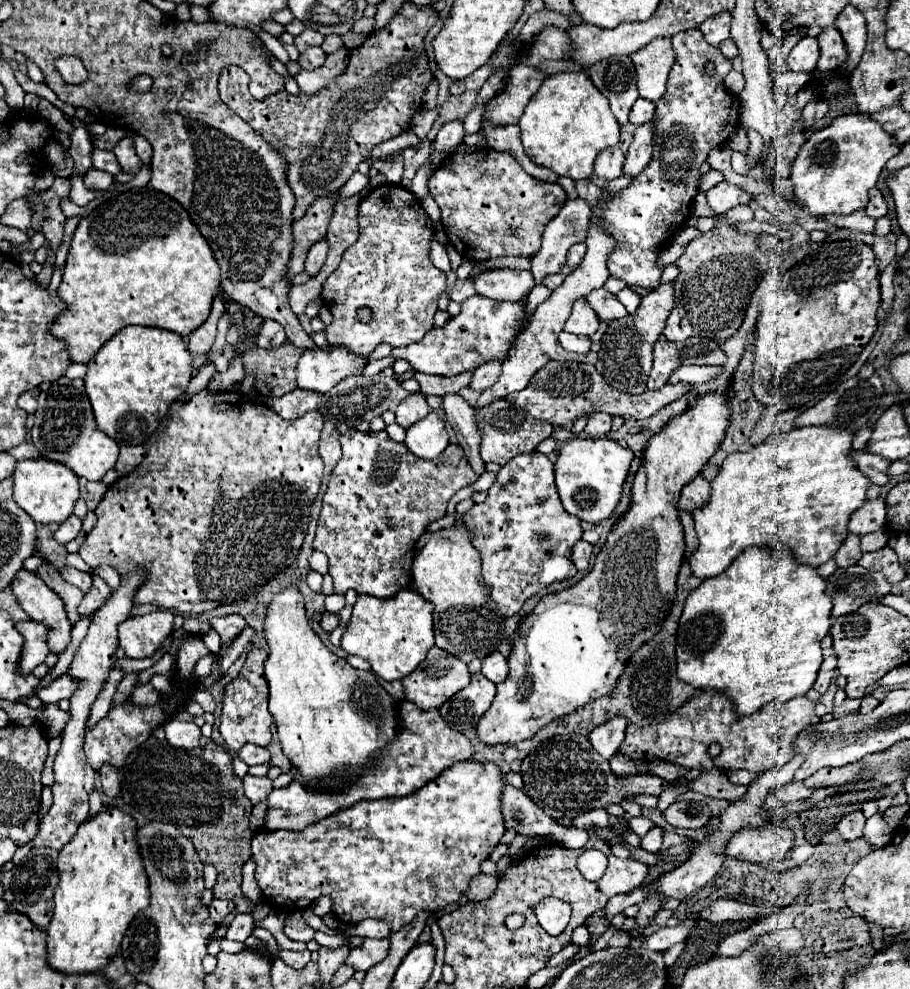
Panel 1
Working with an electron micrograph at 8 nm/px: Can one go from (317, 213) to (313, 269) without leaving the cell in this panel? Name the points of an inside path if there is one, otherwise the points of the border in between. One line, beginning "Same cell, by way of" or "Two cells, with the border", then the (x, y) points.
Two cells, with the border (305, 271), (305, 259), (308, 255), (308, 252), (310, 251), (310, 248), (314, 244), (317, 244), (318, 242), (321, 242), (322, 240), (326, 239)

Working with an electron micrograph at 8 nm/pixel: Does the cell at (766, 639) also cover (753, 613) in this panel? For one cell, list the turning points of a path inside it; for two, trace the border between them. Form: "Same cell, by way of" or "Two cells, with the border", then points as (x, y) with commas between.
Same cell, by way of (760, 641)

